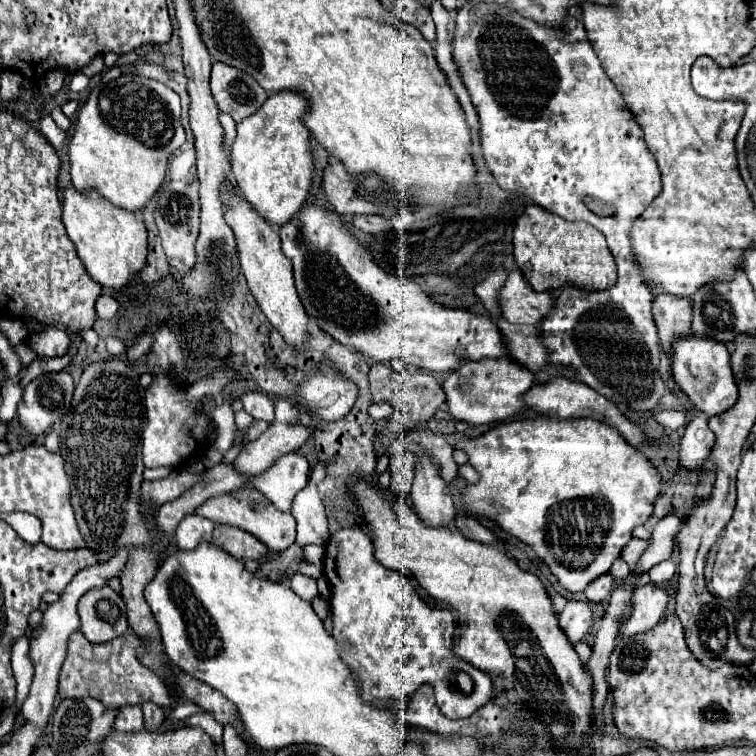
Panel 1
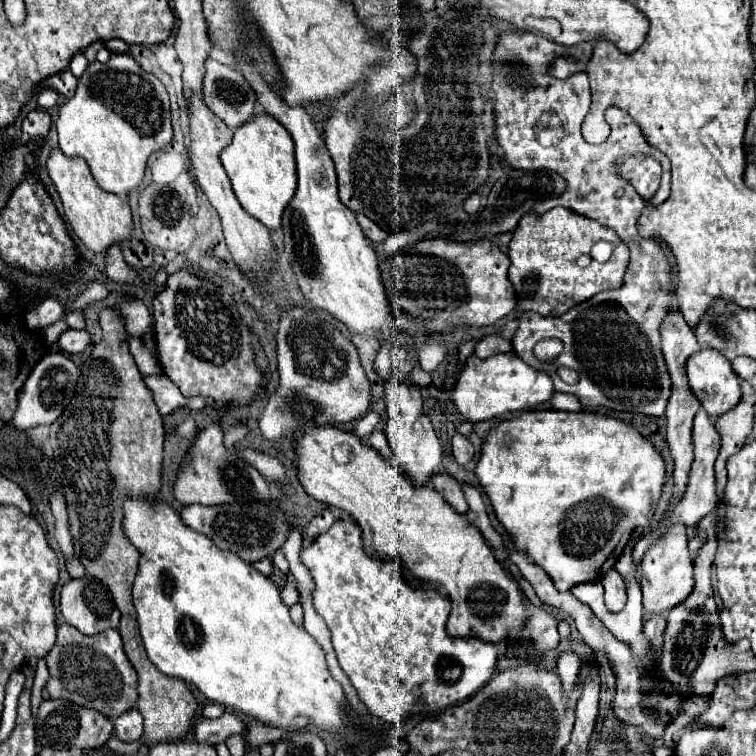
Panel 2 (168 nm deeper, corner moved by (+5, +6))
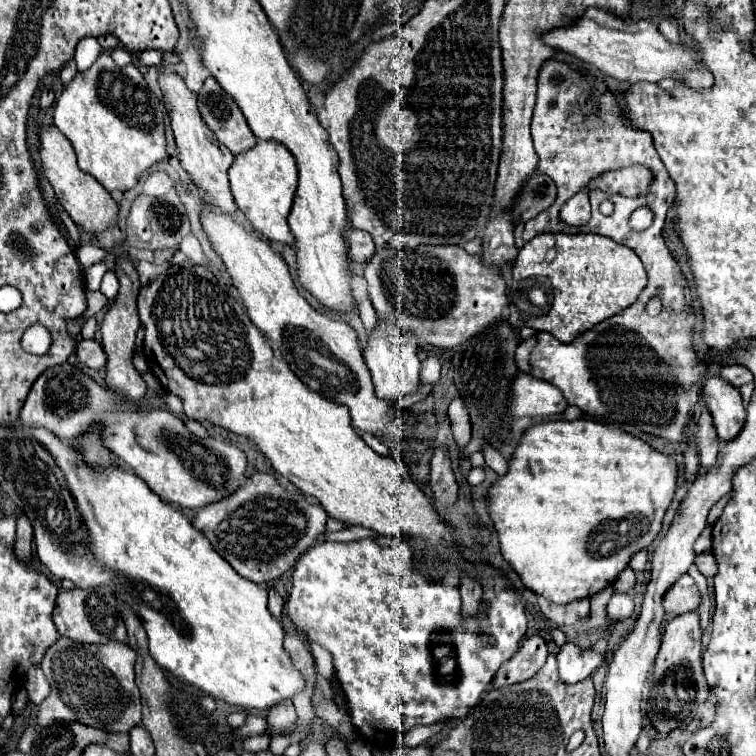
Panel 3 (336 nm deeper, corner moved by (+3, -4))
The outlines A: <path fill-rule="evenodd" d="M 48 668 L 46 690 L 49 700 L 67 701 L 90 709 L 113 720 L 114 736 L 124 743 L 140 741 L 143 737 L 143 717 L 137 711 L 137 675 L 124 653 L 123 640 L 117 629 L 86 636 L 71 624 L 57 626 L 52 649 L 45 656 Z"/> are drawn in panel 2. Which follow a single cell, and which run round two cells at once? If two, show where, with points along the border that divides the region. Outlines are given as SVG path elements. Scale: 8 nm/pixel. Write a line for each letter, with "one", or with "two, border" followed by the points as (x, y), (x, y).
A: two, border (136, 707), (128, 709), (113, 721)

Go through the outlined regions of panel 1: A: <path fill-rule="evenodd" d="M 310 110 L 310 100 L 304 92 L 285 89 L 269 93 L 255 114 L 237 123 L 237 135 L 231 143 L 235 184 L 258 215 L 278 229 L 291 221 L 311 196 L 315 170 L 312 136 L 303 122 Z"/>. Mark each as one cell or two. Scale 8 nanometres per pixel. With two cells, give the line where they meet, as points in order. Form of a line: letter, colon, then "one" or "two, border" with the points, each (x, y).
A: one

